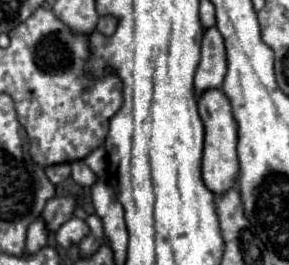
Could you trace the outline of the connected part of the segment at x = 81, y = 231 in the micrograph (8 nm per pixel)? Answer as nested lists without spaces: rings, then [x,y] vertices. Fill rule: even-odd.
[[[72,217],[70,221],[66,221],[66,223],[56,231],[56,241],[58,241],[58,245],[62,245],[62,247],[70,247],[70,245],[78,245],[88,233],[90,233],[90,227],[88,227],[82,219]]]

